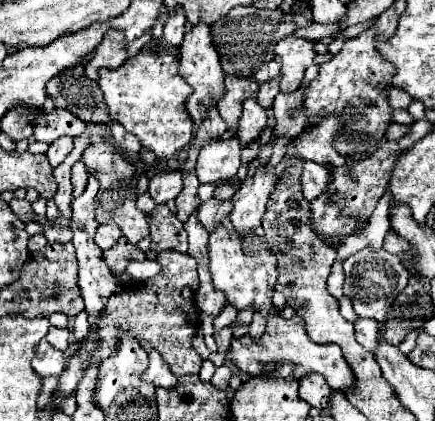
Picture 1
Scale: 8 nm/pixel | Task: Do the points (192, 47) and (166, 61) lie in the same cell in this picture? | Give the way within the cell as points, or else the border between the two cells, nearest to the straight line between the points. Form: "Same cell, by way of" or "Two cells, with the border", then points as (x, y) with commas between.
Two cells, with the border (176, 51), (179, 57), (179, 72), (186, 80), (186, 83), (193, 89), (193, 93), (186, 101), (186, 109), (196, 125)

